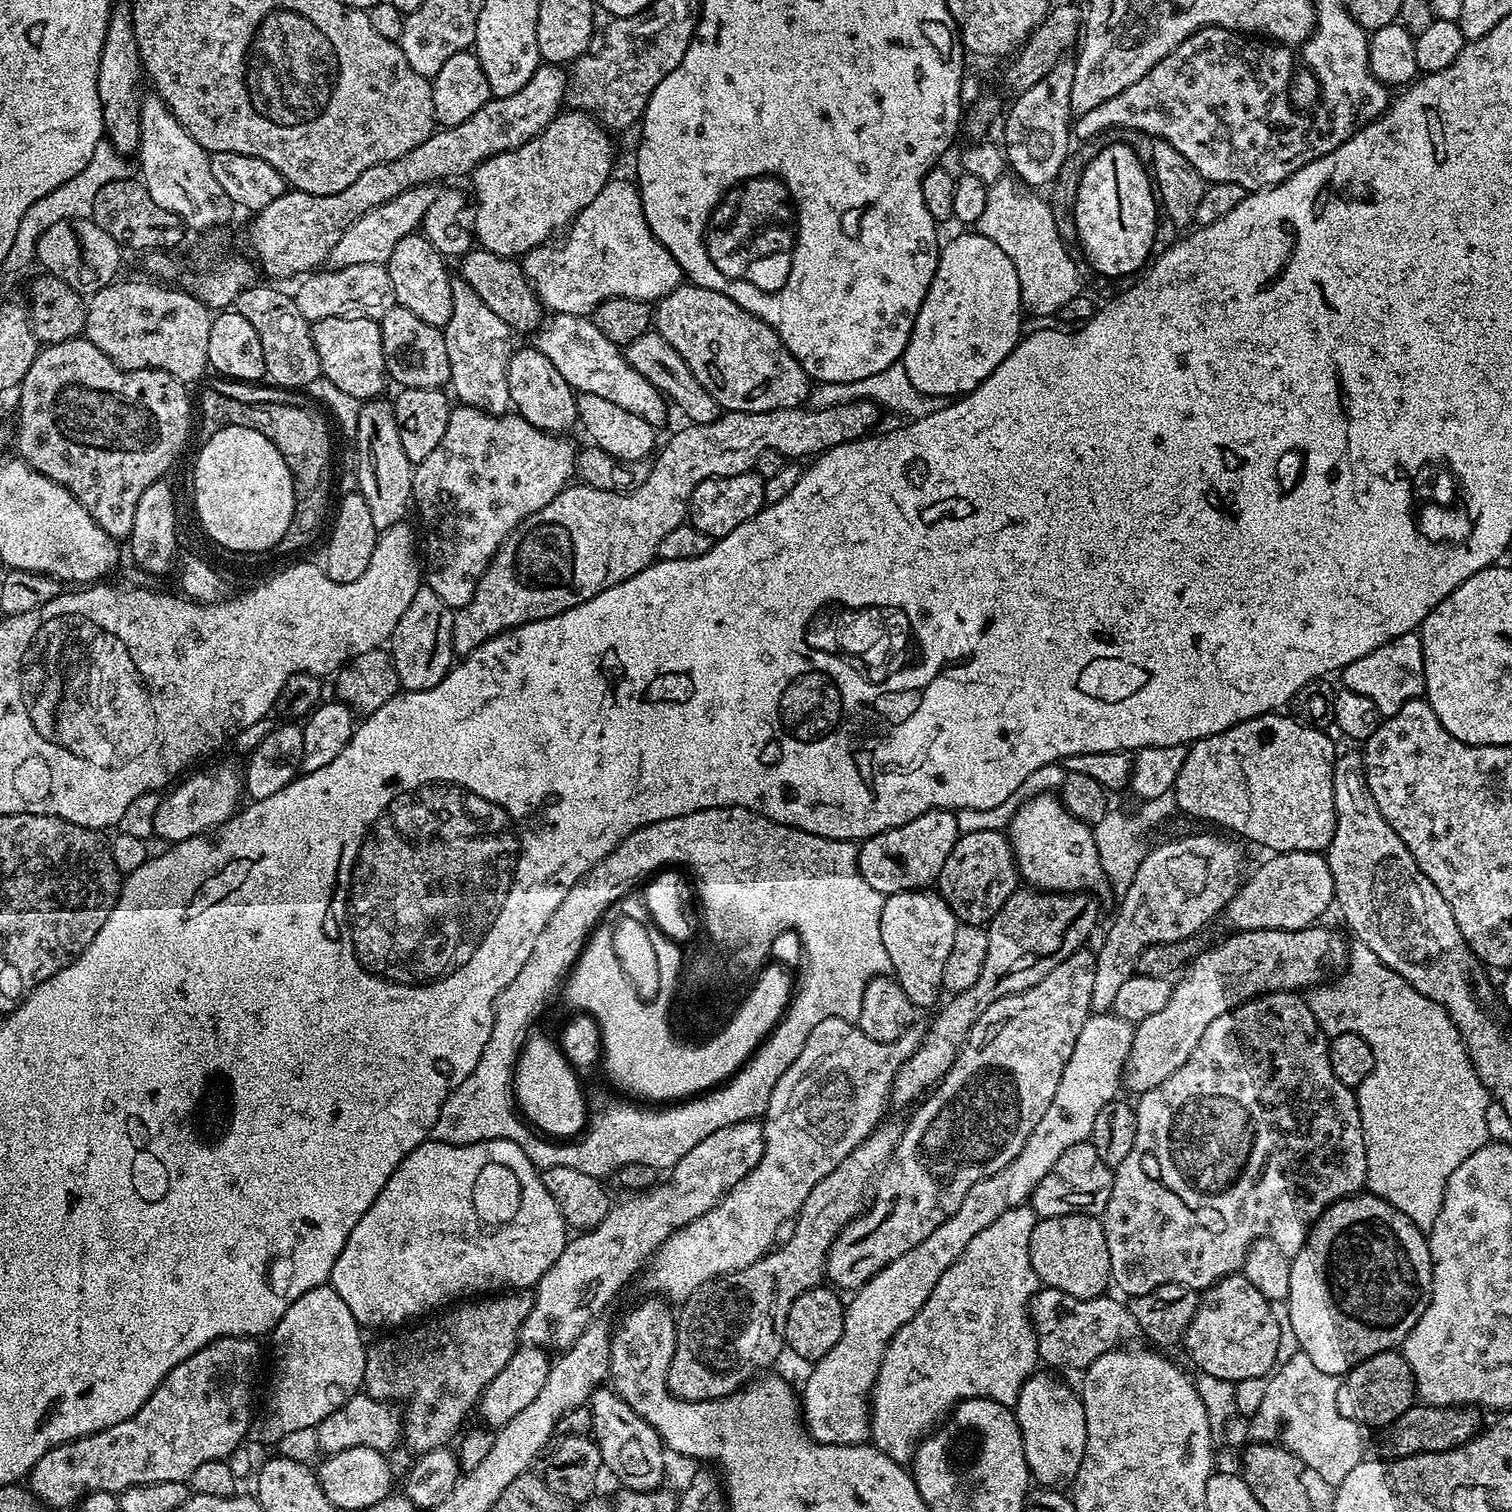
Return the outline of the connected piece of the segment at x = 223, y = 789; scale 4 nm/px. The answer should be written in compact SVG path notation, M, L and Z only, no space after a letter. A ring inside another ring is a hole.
M220 764L217 768L210 769L209 772L196 772L193 776L187 776L185 775L167 793L168 797L164 796L159 801L157 812L154 814L154 833L157 837L161 836L162 839L168 840L167 842L189 840L219 829L221 824L236 815L238 805L241 803L239 800L240 796L242 797L242 776L230 765Z

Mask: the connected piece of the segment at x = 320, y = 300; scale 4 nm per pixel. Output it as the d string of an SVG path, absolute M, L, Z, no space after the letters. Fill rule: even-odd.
M383 264L316 270L305 275L300 282L294 291L294 299L298 310L302 310L302 318L309 322L322 318L370 318L379 321L386 310L396 304L394 286L390 286L390 274Z

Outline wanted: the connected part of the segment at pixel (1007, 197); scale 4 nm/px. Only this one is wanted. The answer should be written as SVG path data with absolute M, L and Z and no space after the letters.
M1001 178L993 180L986 198L986 206L982 209L982 218L977 220L975 231L982 233L990 242L998 242L1002 246L1006 258L1014 262L1014 270L1018 270L1018 282L1020 283L1020 303L1025 313L1033 312L1036 316L1053 316L1059 313L1070 298L1082 292L1080 286L1080 272L1076 269L1076 264L1072 261L1069 245L1064 243L1064 239L1058 234L1058 226L1054 222L1054 214L1050 210L1047 199L1040 196L1039 191L1025 186L1016 178Z

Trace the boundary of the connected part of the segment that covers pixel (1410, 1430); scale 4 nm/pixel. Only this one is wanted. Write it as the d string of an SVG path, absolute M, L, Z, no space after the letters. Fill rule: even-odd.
M1417 1403L1398 1418L1394 1418L1394 1422L1387 1424L1379 1433L1379 1455L1385 1460L1401 1460L1419 1452L1441 1452L1462 1446L1477 1435L1481 1427L1479 1415L1481 1413L1472 1406L1435 1408L1433 1404Z

